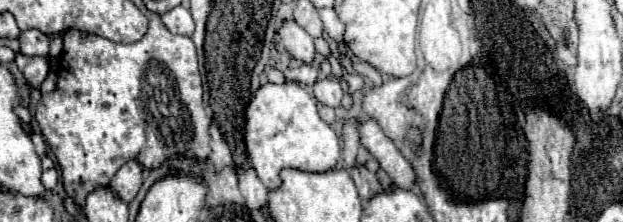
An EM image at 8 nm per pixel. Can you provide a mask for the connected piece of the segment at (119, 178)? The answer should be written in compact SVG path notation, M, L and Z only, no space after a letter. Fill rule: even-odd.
M128 161L120 167L120 171L112 177L110 189L120 201L130 203L142 185L142 165L138 161Z

